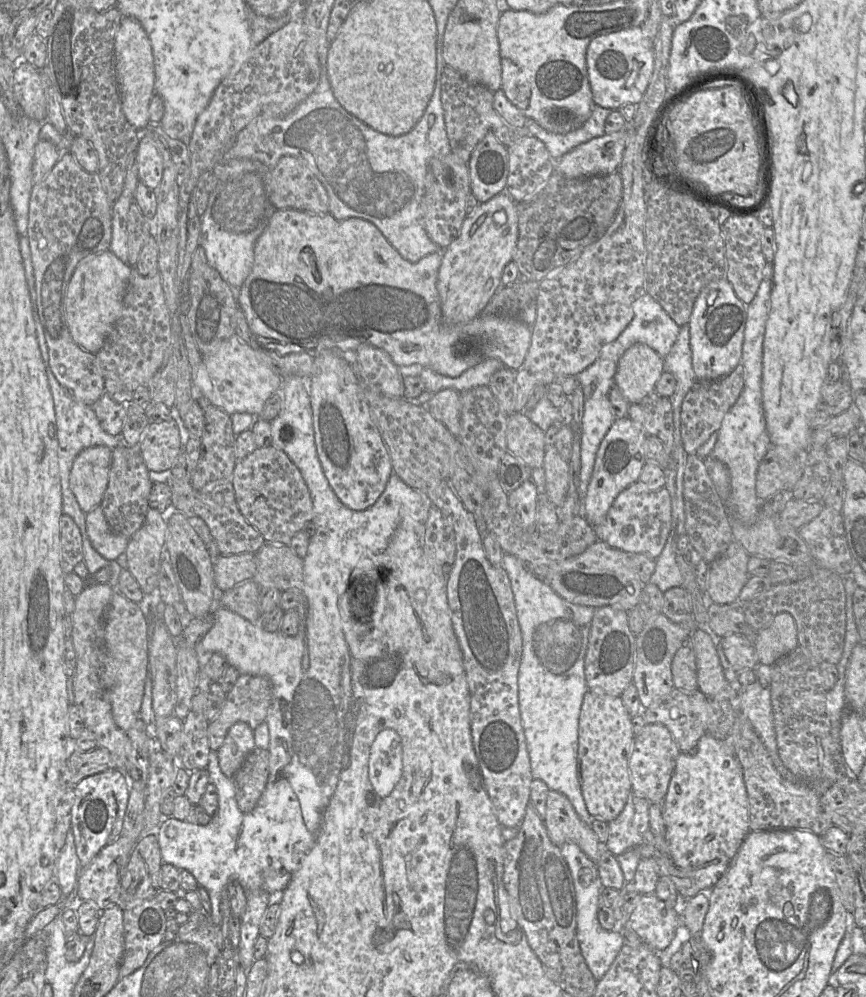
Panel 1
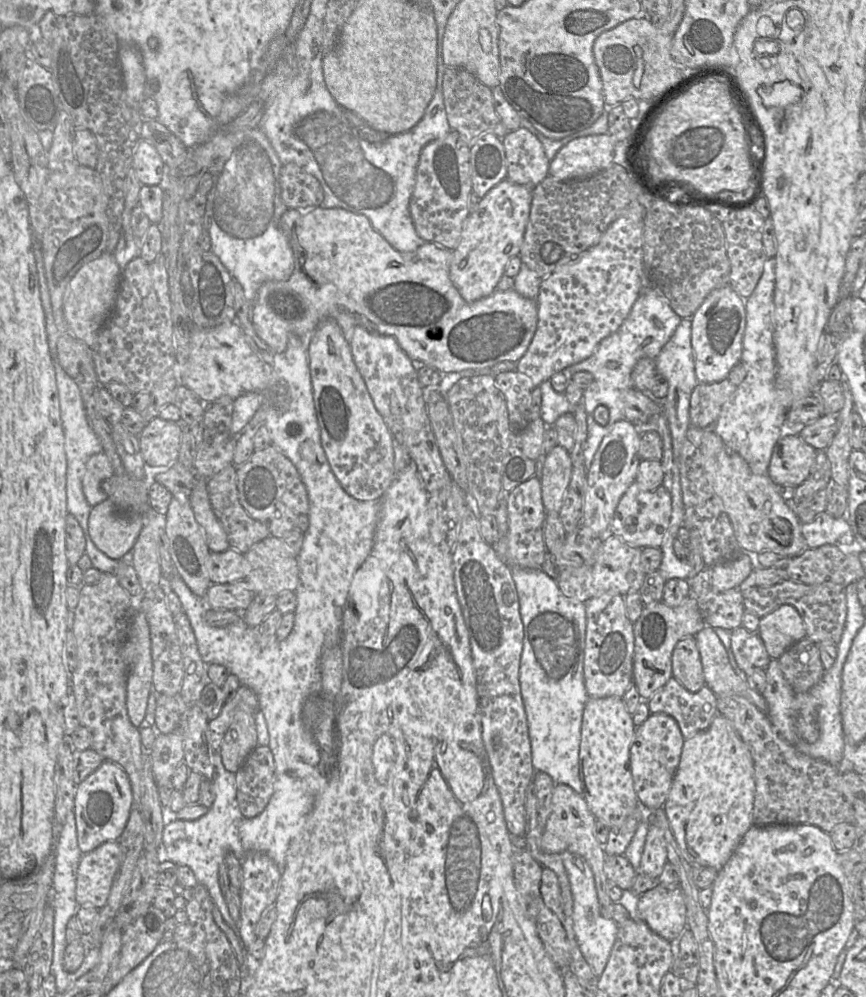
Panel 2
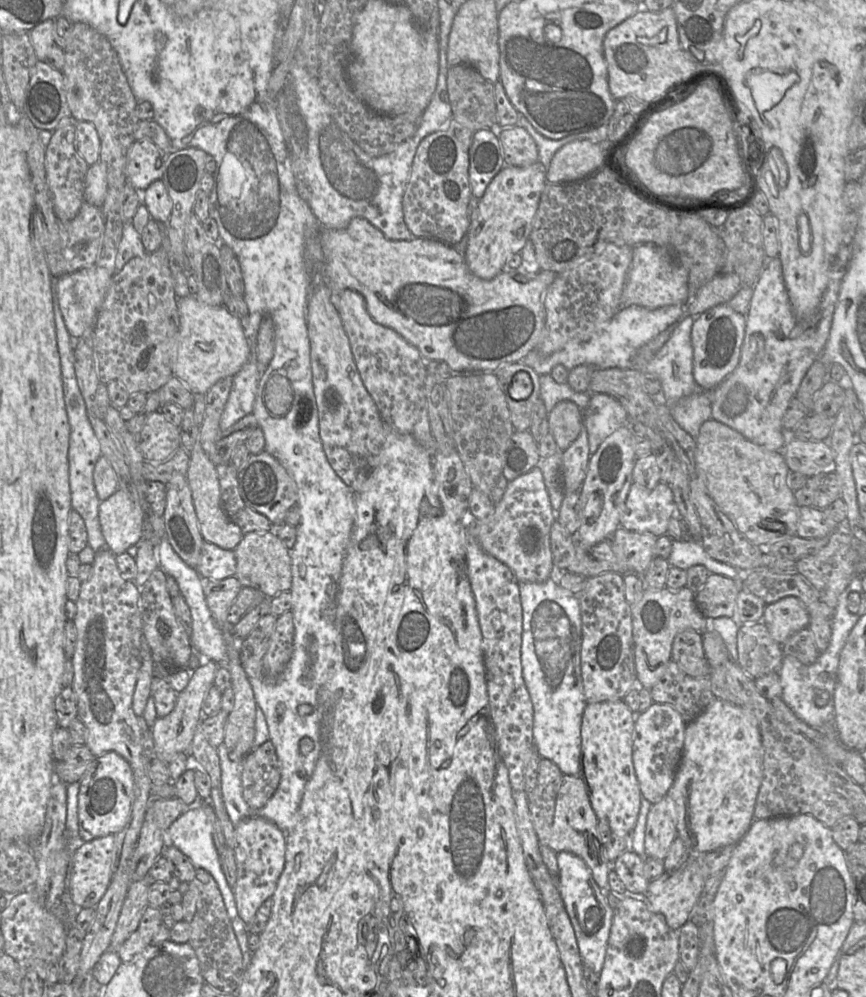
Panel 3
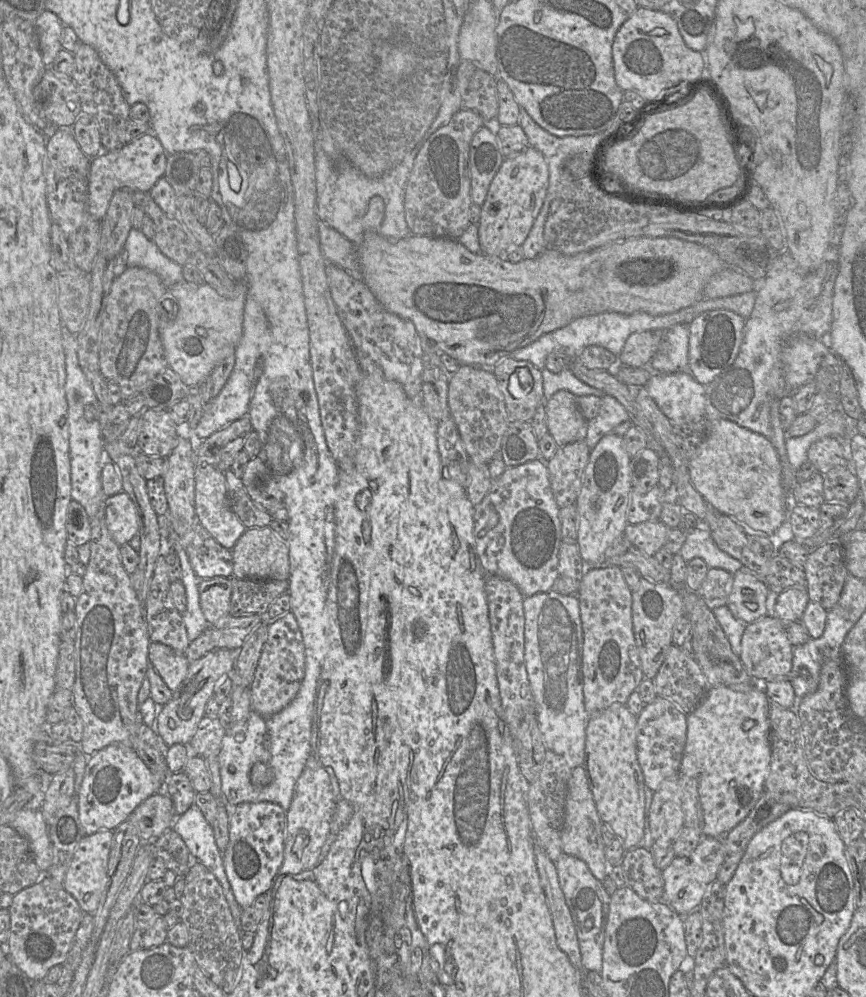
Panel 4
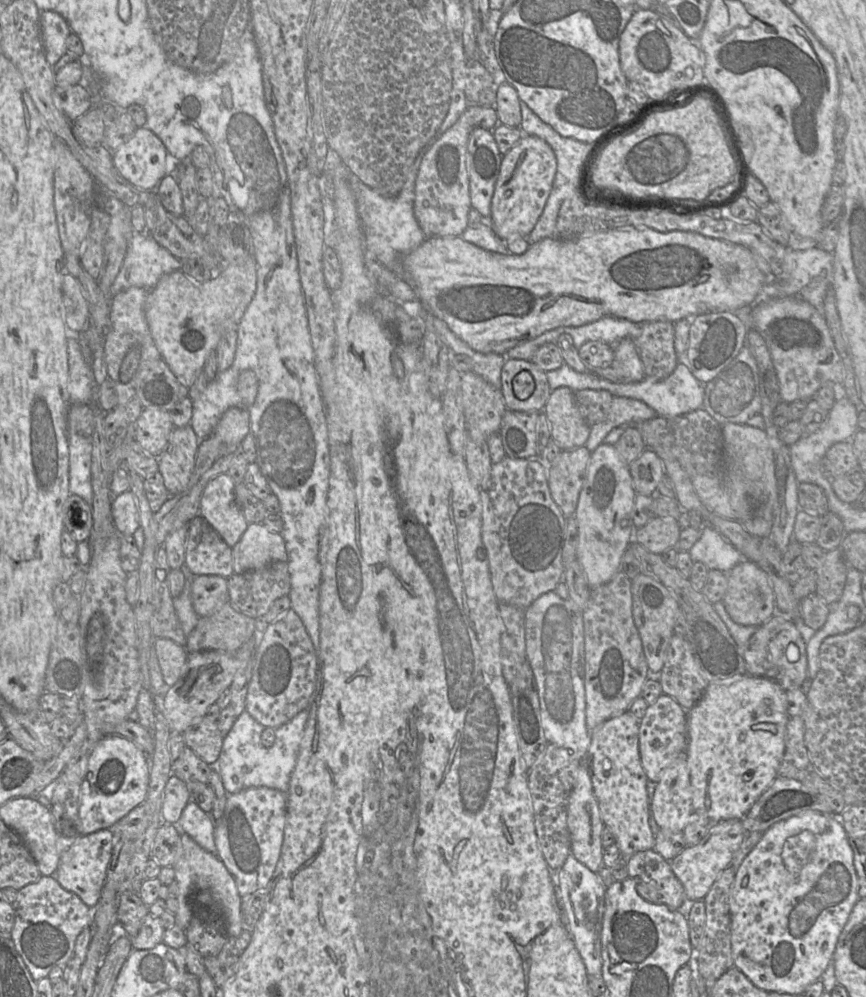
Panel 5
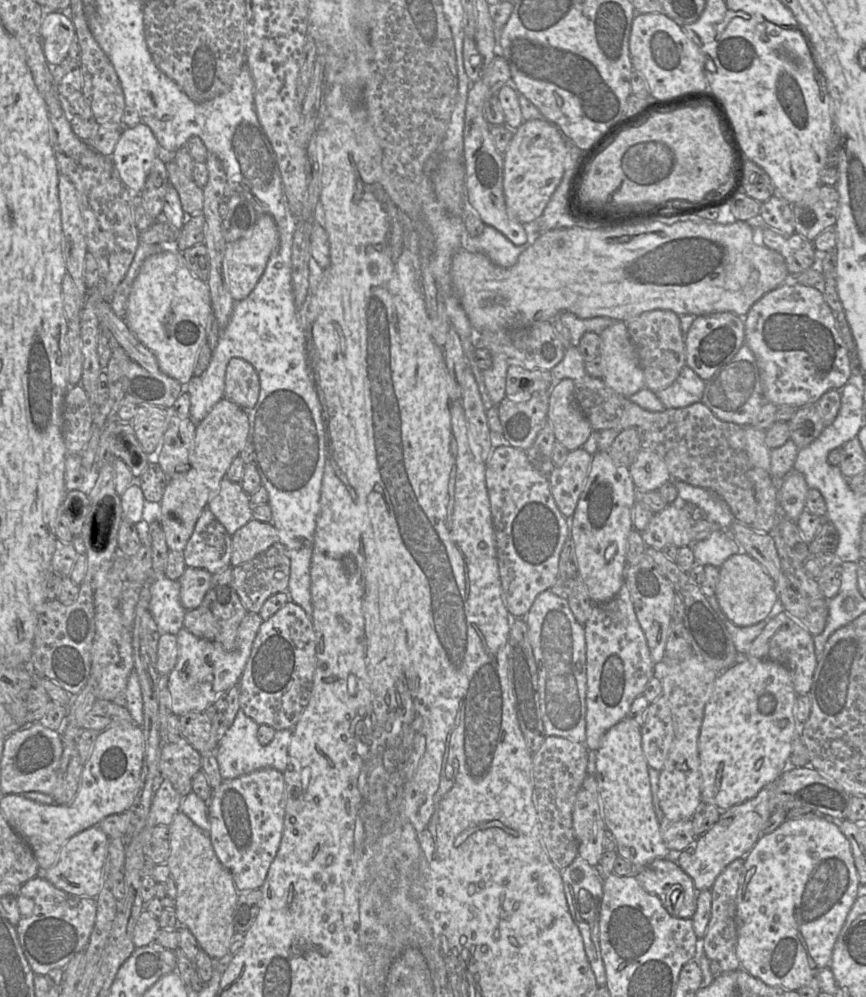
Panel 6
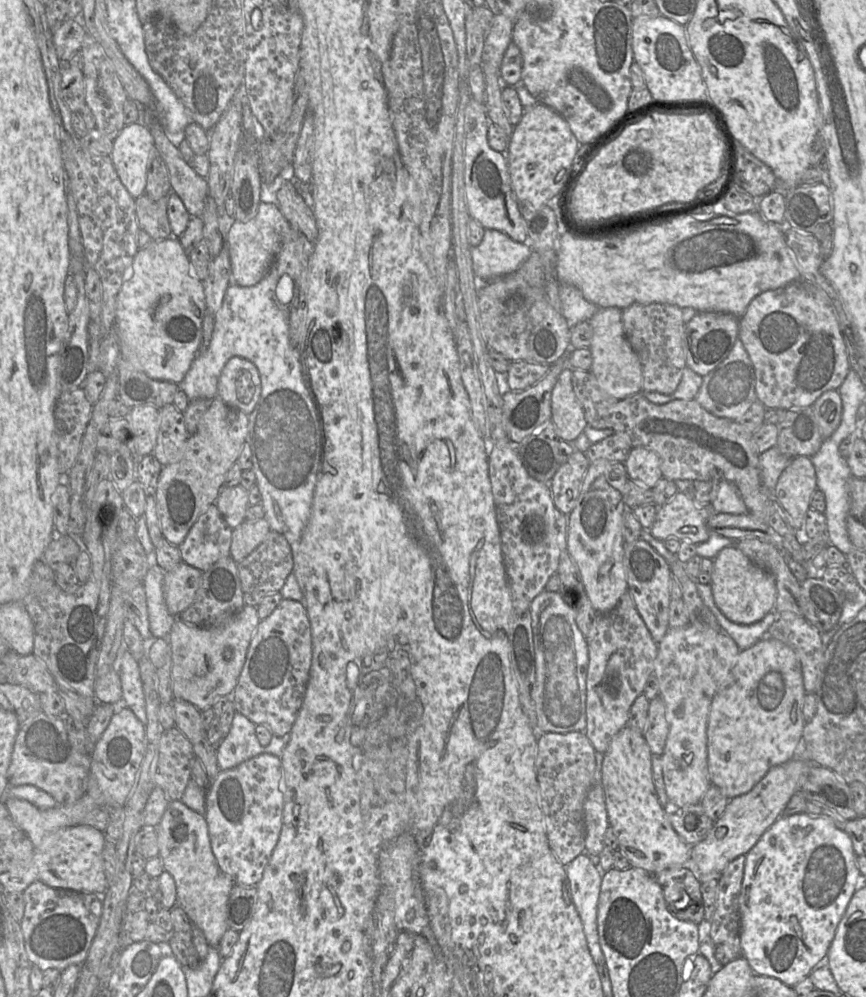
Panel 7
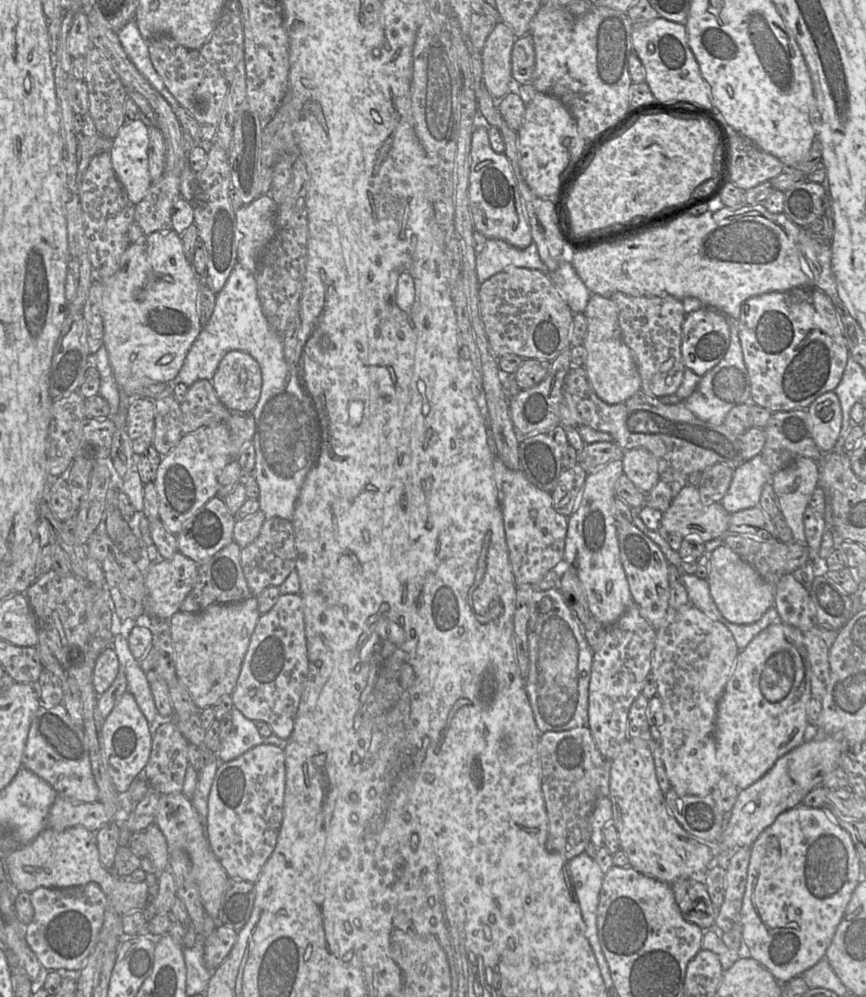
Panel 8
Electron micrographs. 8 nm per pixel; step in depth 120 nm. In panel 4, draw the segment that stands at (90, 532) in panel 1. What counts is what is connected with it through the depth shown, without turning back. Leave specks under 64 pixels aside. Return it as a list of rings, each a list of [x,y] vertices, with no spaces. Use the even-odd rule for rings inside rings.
[[[121,491],[103,502],[106,527],[113,540],[122,546],[140,530],[140,515],[129,495]]]

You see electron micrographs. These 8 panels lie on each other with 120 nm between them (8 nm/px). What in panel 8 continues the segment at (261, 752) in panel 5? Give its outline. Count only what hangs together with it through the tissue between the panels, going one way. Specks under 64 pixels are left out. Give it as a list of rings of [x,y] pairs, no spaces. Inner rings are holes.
[[[235,707],[232,708],[231,715],[231,730],[215,755],[220,762],[231,761],[260,744],[273,744],[285,747],[287,741],[274,734],[269,737],[262,737],[257,730],[256,723],[246,718]]]

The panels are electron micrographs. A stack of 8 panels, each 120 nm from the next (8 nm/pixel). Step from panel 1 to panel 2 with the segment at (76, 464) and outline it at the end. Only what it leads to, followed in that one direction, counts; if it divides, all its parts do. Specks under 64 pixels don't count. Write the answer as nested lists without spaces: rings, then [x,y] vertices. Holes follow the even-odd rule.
[[[103,451],[92,455],[88,459],[82,480],[82,488],[83,494],[91,507],[108,498],[108,495],[101,489],[101,484],[113,475],[112,464]]]

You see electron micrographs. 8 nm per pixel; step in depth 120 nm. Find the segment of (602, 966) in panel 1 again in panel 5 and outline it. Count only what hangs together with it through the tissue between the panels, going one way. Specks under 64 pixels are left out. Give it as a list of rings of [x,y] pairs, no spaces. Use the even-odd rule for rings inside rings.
[[[569,854],[562,867],[554,872],[558,901],[562,909],[565,926],[585,965],[587,974],[602,974],[602,930],[605,910],[605,891],[599,875]]]

